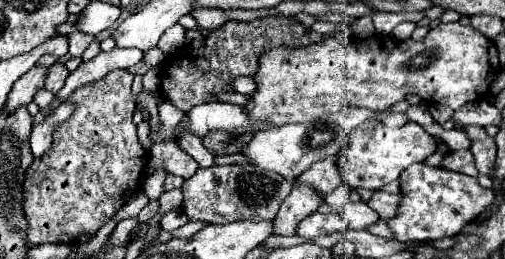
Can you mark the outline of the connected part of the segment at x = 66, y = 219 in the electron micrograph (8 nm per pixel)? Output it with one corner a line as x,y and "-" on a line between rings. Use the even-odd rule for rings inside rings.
116,69
102,81
76,89
76,93
68,99
76,105
72,117
54,131
50,151
42,159
34,159
34,163
28,167
24,183
24,213
30,221
26,233
28,243
74,243
84,233
96,235
98,229
126,203
128,195
138,189
142,173
146,171
148,151
140,145
136,125
132,123
136,105
130,95
130,85
132,73

